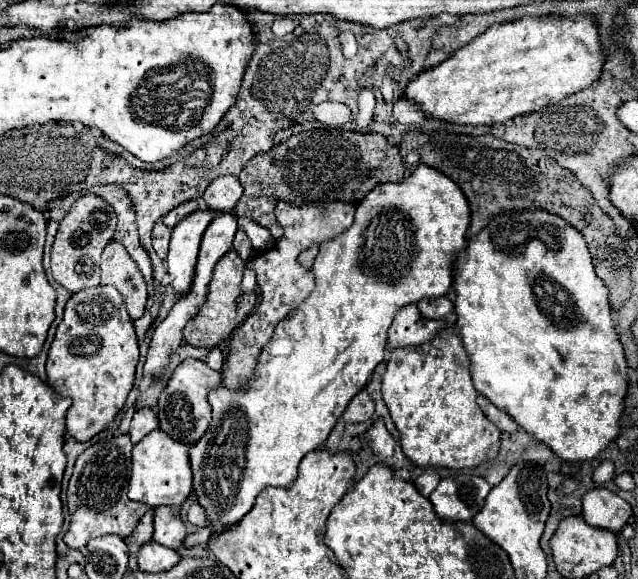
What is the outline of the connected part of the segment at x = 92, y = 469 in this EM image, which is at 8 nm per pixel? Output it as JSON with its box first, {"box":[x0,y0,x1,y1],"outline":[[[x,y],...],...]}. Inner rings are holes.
{"box":[64,435,150,549],"outline":[[[128,435],[112,437],[104,443],[88,447],[74,465],[74,473],[68,483],[68,509],[70,509],[70,529],[64,535],[64,543],[70,549],[84,549],[88,539],[100,535],[120,535],[122,539],[136,529],[140,517],[150,509],[144,503],[128,499],[128,477],[130,477],[132,443]]]}

